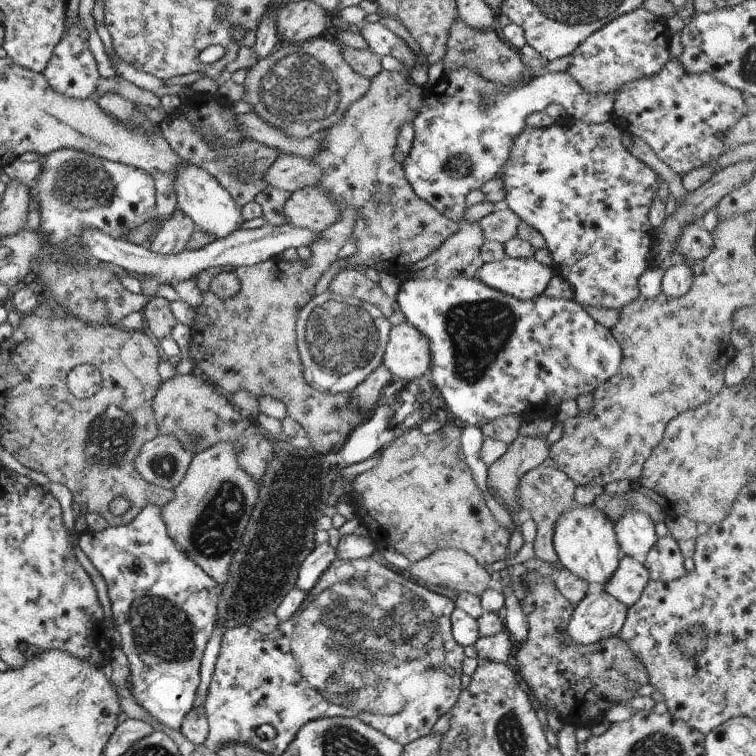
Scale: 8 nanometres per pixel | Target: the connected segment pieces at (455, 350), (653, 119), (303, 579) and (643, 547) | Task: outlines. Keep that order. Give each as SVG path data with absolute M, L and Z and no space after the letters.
M457 276L457 278L450 279L406 280L398 284L398 291L394 299L397 301L403 313L404 322L413 326L425 338L429 338L429 352L431 352L429 372L431 373L432 386L439 390L443 402L447 406L447 411L451 412L462 426L471 425L481 427L485 422L491 422L491 420L501 418L501 416L507 416L507 414L513 414L513 416L526 421L532 420L535 417L540 419L554 418L558 406L563 400L575 400L579 394L593 392L593 388L599 386L601 382L609 380L617 372L617 368L619 368L619 363L621 362L621 349L617 342L615 342L611 331L601 326L601 324L597 324L583 310L583 307L573 299L547 298L545 294L541 293L537 298L531 298L531 300L519 300L508 294L501 294L501 292L489 288L489 286L485 286L483 282L477 280L476 276L473 278Z
M670 56L657 74L641 76L640 79L637 78L633 82L621 84L614 93L612 121L621 131L629 132L645 142L651 148L651 152L669 170L682 177L694 168L703 166L709 160L717 159L725 152L725 144L719 140L721 134L725 130L733 128L733 124L737 124L748 113L749 108L743 100L744 95L739 90L719 82L717 78L713 78L707 72L687 74L679 66L677 60L679 58Z
M328 543L316 545L312 551L305 556L299 566L295 588L306 593L315 586L319 575L329 566L329 563L336 558L334 549Z
M627 510L613 524L613 532L615 532L621 555L630 556L642 563L647 552L658 539L655 535L653 520L641 511Z

